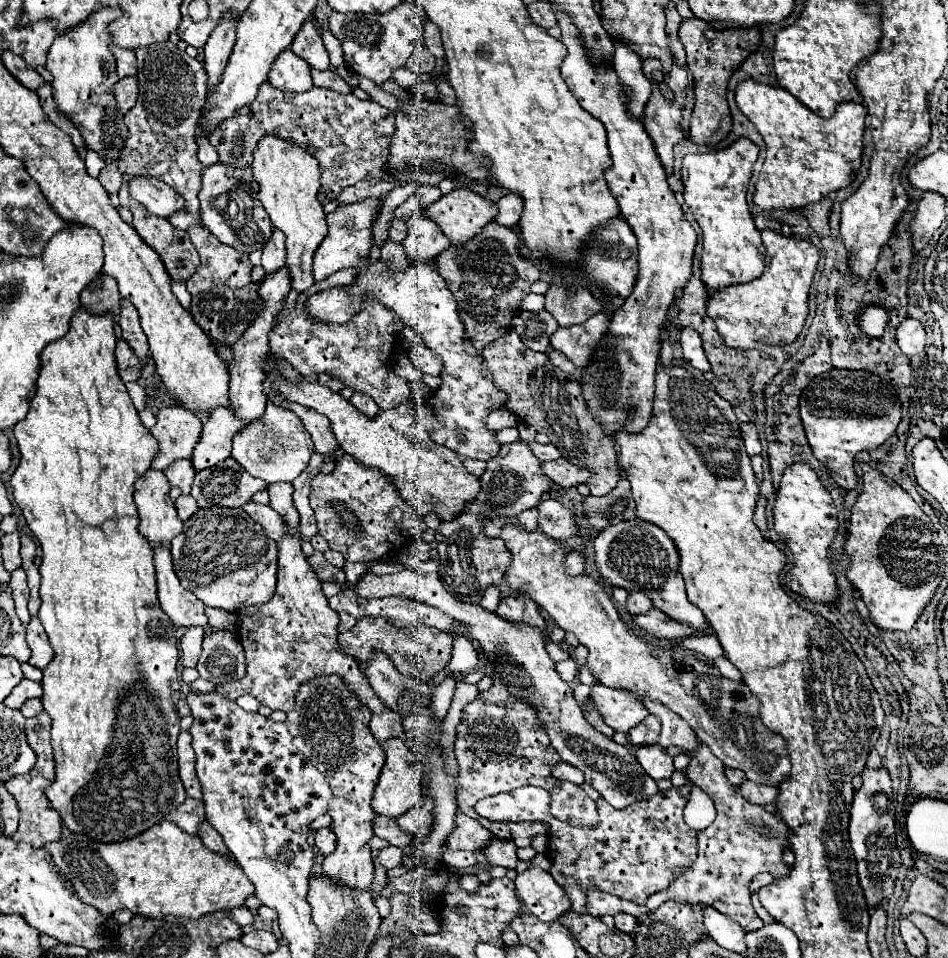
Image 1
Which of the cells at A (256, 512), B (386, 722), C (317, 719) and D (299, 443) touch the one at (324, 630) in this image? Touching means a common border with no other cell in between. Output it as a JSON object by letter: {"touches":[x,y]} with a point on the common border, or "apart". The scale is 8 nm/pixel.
{"A":{"touches":[281,519]},"B":{"touches":[380,711]},"C":{"touches":[342,680]},"D":{"touches":[279,481]}}

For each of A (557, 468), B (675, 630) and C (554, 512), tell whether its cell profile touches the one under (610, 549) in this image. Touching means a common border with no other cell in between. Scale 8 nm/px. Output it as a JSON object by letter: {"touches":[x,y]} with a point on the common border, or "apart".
{"A":"apart","B":{"touches":[677,620]},"C":"apart"}

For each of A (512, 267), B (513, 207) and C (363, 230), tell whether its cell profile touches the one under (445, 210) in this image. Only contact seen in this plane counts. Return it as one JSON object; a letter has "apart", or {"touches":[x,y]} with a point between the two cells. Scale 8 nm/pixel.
{"A":{"touches":[474,236]},"B":{"touches":[497,211]},"C":"apart"}

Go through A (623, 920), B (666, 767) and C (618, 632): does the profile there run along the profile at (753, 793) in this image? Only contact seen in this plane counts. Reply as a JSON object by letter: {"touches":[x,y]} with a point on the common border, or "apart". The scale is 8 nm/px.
{"A":"apart","B":"apart","C":{"touches":[761,783]}}

